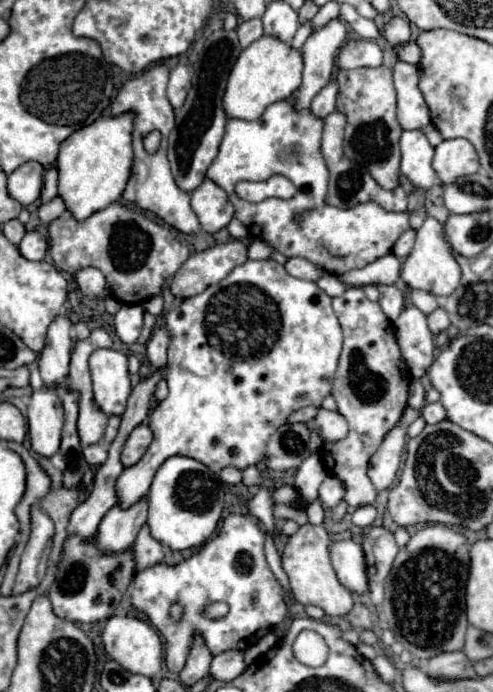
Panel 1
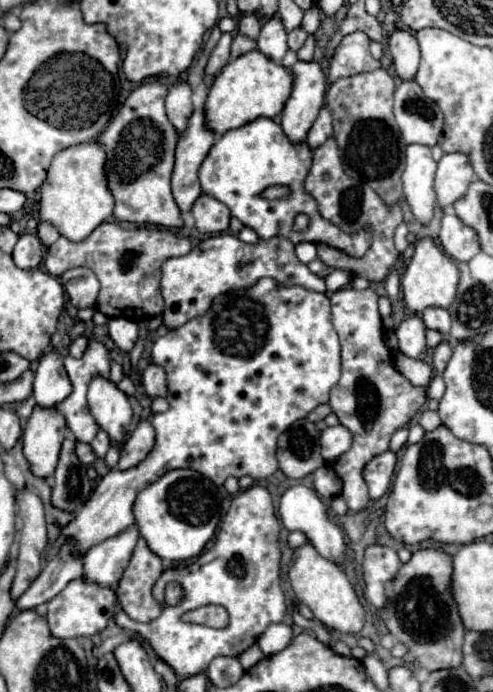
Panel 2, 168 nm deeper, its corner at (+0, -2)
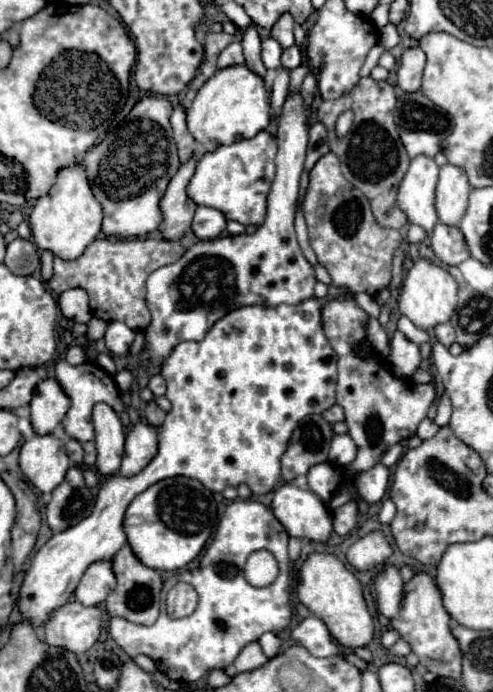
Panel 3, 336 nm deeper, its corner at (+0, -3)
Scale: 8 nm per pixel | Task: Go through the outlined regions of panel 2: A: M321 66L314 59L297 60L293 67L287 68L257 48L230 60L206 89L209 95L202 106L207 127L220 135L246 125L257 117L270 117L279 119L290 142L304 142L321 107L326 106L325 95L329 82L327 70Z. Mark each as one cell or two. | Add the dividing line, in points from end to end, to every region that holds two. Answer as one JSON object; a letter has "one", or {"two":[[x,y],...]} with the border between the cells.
{"A":{"two":[[291,68],[293,74],[292,89],[284,102],[284,106],[278,116],[279,118]]}}

